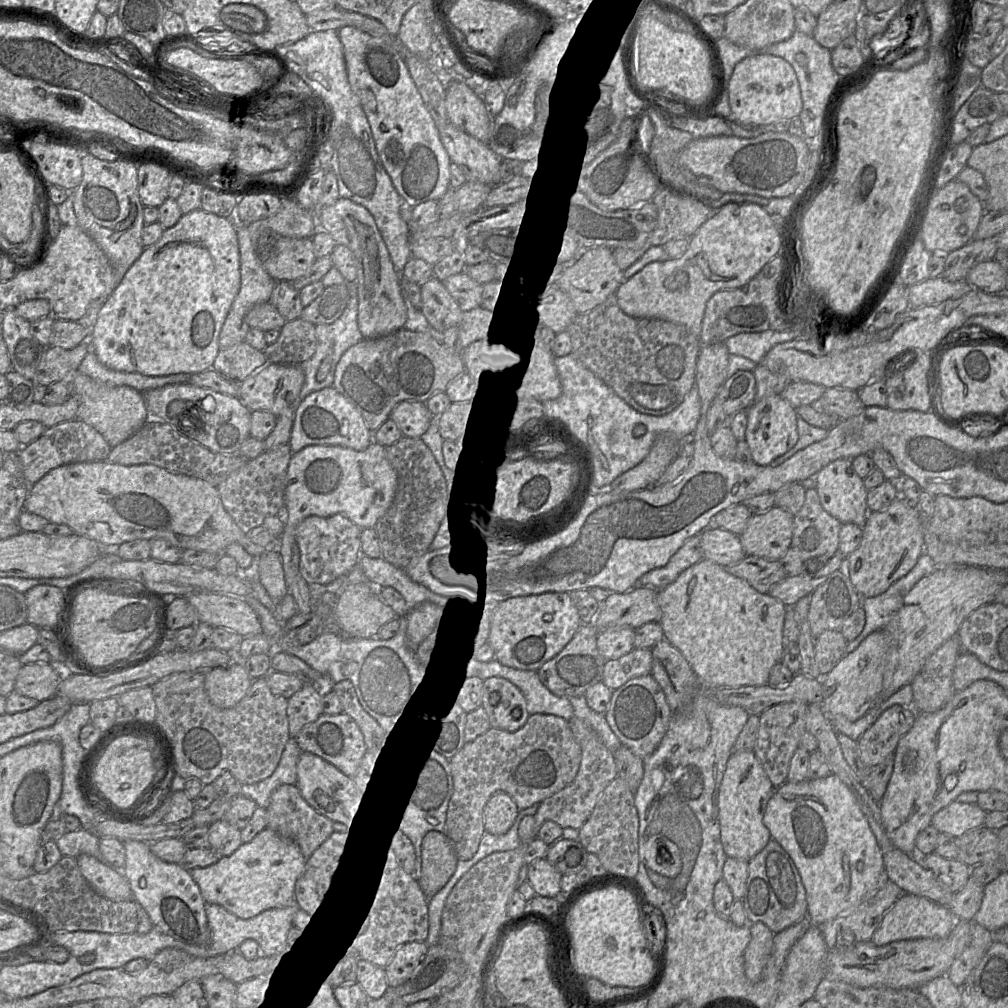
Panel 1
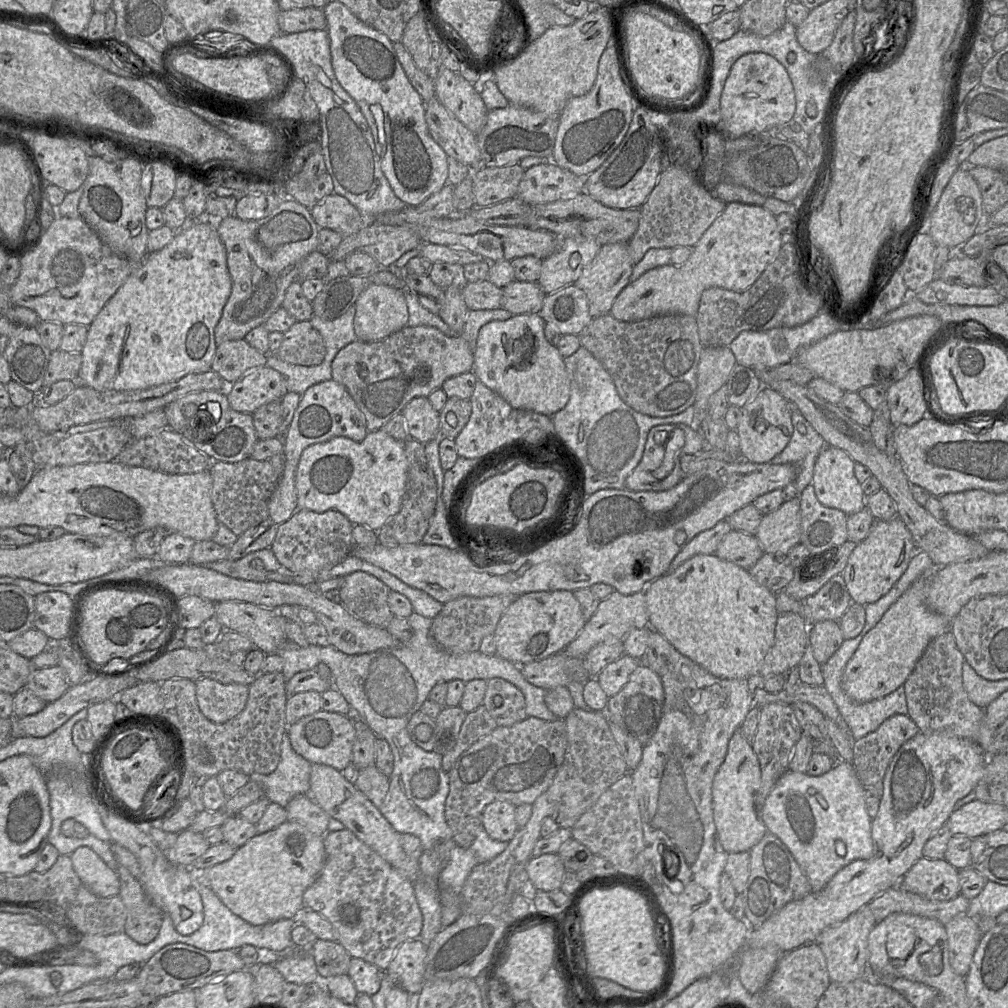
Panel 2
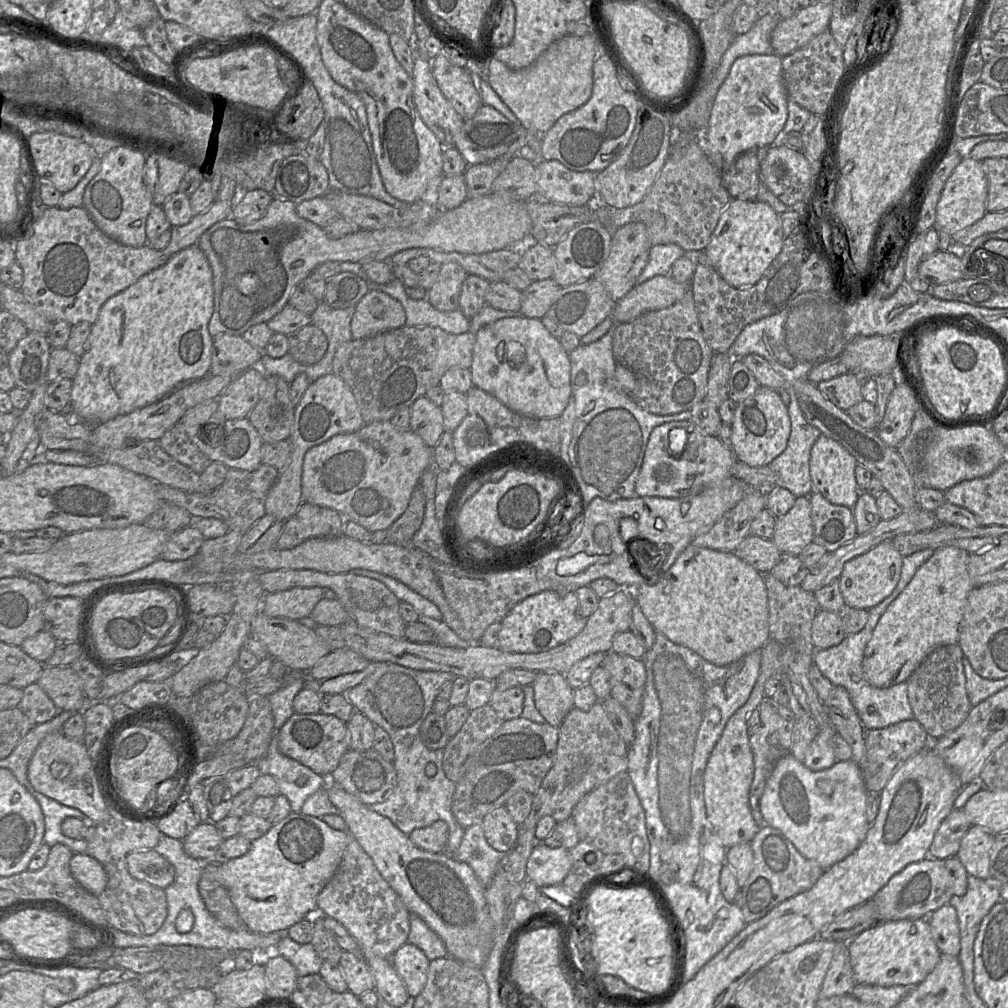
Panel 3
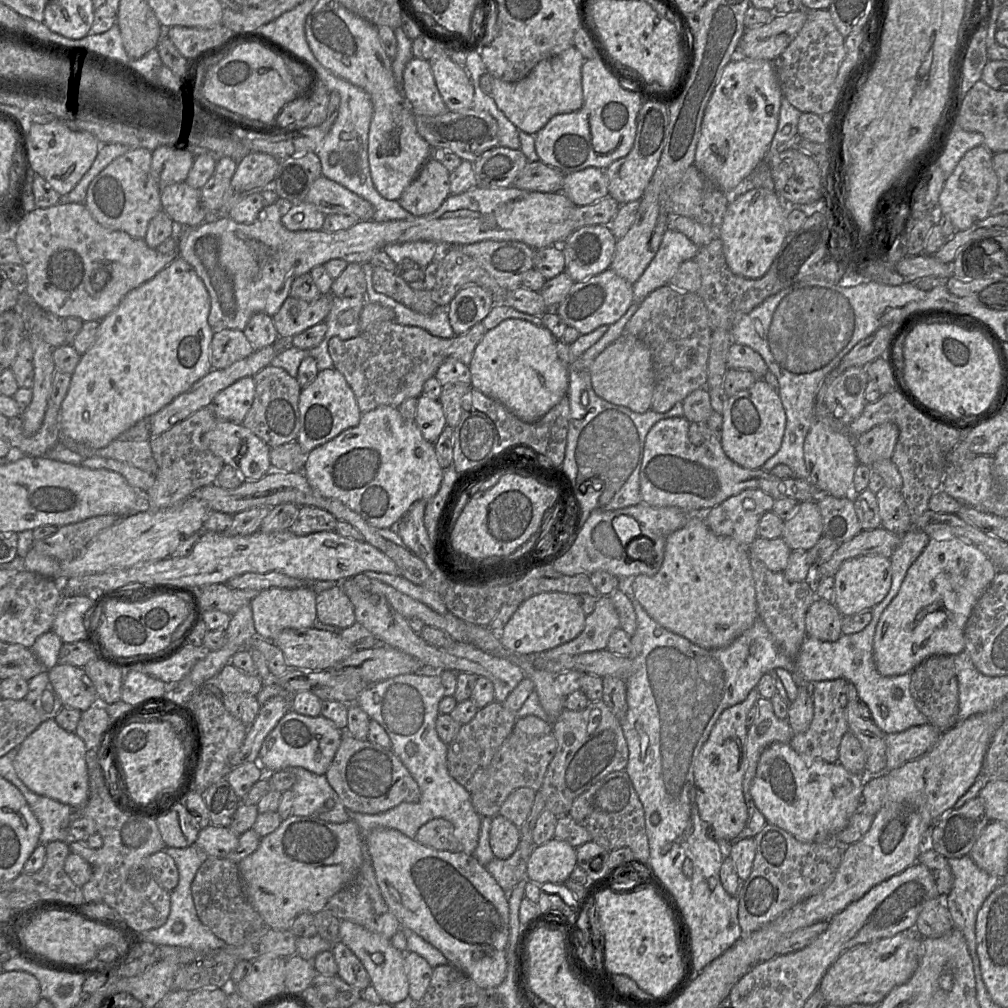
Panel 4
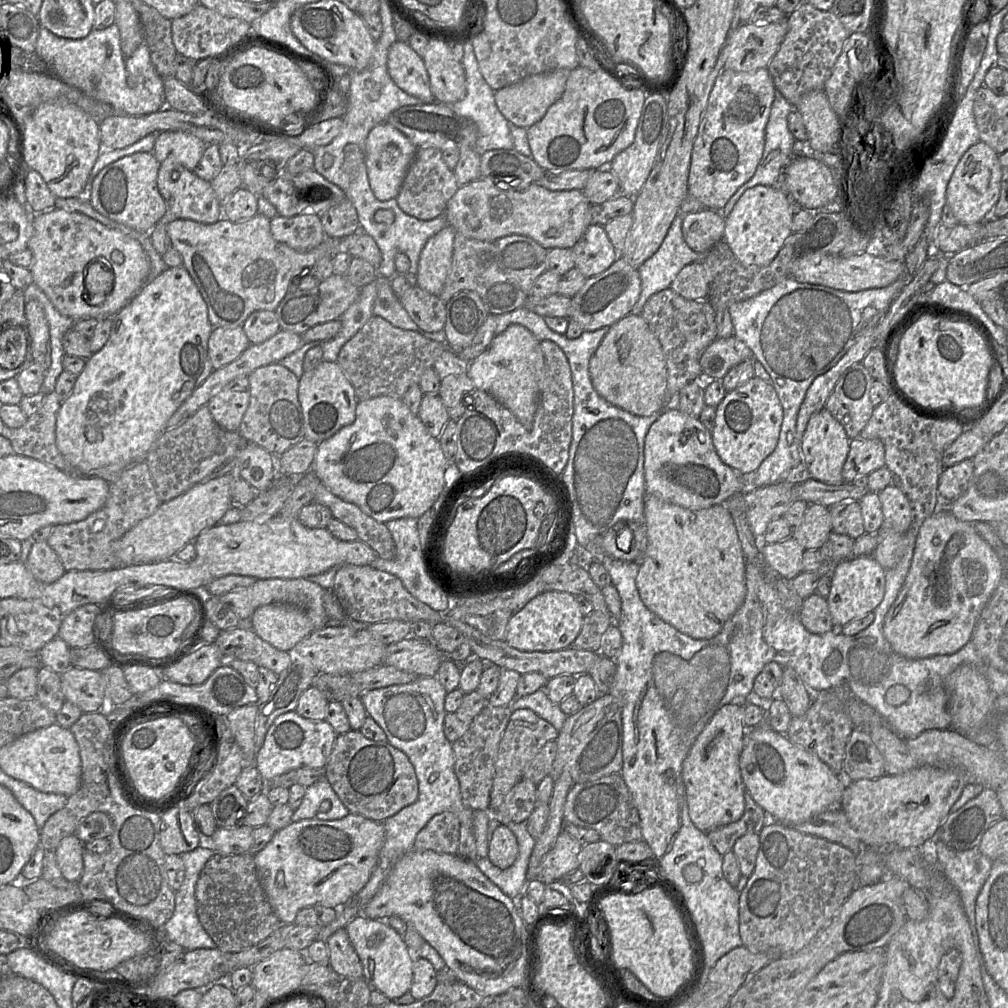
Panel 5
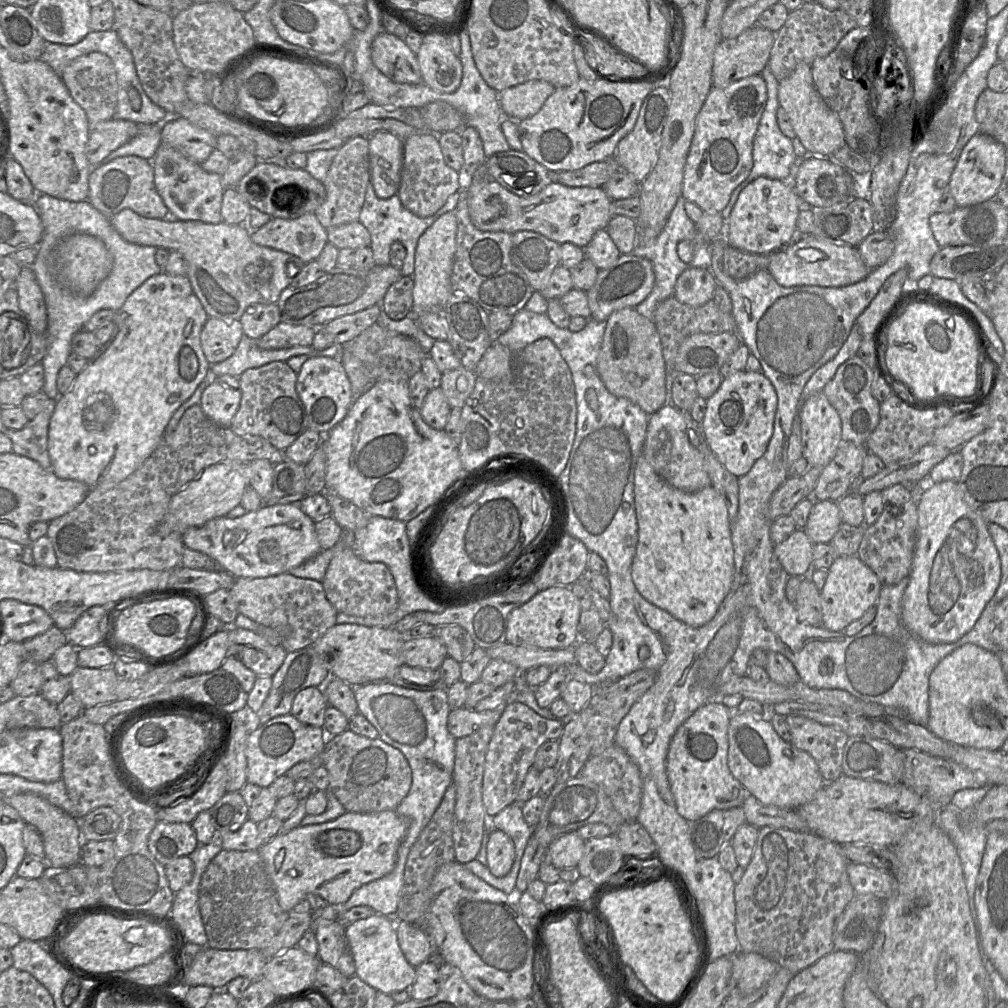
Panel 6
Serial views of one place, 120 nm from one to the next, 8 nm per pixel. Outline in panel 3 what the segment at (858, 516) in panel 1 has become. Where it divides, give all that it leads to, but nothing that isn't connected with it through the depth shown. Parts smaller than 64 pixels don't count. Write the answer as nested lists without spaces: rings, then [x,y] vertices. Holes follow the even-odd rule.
[[[821,434],[811,448],[809,469],[813,491],[819,492],[832,504],[853,508],[859,494],[855,468],[856,459],[837,441]]]

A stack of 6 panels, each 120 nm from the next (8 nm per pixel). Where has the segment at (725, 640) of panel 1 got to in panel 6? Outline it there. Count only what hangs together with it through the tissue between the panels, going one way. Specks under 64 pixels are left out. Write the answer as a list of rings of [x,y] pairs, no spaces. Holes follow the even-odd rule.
[[[641,454],[634,472],[634,502],[638,524],[638,543],[631,575],[638,592],[650,603],[692,627],[708,623],[730,591],[734,575],[734,549],[727,505],[712,487],[685,492],[661,478]]]

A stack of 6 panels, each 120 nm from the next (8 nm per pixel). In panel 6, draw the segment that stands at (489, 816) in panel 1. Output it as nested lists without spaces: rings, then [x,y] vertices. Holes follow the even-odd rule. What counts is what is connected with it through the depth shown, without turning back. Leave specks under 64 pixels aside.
[[[501,830],[489,834],[487,843],[487,867],[495,877],[504,877],[511,870],[516,852],[513,840]]]

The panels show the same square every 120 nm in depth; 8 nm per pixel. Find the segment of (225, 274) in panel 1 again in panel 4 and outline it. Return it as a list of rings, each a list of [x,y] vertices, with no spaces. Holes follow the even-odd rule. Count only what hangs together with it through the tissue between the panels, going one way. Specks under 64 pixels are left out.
[[[177,257],[153,278],[129,291],[123,297],[119,305],[99,321],[95,341],[92,346],[81,355],[80,361],[71,374],[68,391],[60,405],[61,434],[74,441],[87,444],[95,449],[105,447],[113,440],[120,437],[138,421],[156,413],[169,404],[179,394],[187,391],[196,381],[204,377],[212,369],[210,363],[210,344],[214,331],[207,321],[209,311],[210,297],[207,289],[201,278],[197,275],[195,269],[182,257]]]

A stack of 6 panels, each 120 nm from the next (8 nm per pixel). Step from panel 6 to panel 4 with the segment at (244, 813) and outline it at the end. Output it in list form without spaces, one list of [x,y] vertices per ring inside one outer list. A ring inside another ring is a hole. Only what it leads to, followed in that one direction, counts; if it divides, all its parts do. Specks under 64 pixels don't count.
[[[222,778],[209,786],[202,796],[209,811],[211,824],[229,827],[241,804],[241,799],[236,795],[227,778]]]

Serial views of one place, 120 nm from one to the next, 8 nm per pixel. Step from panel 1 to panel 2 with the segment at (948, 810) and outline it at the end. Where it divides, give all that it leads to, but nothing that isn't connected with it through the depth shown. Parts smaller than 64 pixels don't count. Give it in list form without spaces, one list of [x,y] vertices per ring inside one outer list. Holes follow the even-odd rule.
[[[975,799],[955,809],[946,825],[953,835],[965,835],[971,839],[989,832],[1007,828],[1007,806],[985,803]]]

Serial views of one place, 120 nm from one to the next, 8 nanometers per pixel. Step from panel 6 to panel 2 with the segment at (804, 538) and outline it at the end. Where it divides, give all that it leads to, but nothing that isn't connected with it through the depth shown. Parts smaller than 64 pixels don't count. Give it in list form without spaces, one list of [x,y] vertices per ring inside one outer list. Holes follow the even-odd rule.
[[[733,529],[723,537],[715,551],[719,558],[746,570],[752,568],[763,554],[755,535]]]

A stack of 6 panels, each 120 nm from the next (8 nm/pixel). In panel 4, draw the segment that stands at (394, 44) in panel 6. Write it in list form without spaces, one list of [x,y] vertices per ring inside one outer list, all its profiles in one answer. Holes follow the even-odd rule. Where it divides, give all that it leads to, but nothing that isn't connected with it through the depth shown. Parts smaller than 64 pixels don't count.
[[[413,57],[406,64],[402,94],[415,115],[437,116],[448,111],[427,60]]]

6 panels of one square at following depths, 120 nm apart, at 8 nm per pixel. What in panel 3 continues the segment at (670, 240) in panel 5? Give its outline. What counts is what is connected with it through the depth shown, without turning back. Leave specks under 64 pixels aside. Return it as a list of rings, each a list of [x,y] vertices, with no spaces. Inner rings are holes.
[[[659,244],[650,249],[649,260],[636,281],[642,284],[657,275],[669,275],[673,263],[686,255],[686,251],[677,244]]]

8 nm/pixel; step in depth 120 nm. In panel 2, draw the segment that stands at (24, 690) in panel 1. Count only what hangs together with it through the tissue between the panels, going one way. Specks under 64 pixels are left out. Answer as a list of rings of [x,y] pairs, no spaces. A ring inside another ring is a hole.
[[[55,665],[33,669],[25,687],[46,703],[50,703],[59,699],[69,686],[64,670]]]

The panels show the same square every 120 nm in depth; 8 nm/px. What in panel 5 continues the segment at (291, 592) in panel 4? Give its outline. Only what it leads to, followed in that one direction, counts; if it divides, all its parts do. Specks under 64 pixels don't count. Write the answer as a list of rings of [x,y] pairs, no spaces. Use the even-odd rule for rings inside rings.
[[[287,603],[260,606],[251,620],[252,629],[261,639],[287,652],[291,652],[297,643],[314,631],[306,611]]]

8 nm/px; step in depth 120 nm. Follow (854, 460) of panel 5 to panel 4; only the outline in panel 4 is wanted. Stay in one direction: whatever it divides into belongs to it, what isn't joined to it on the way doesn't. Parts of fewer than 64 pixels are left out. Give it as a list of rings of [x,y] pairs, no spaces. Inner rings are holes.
[[[883,423],[854,438],[855,453],[859,464],[871,466],[874,462],[891,459],[899,429],[894,423]]]

